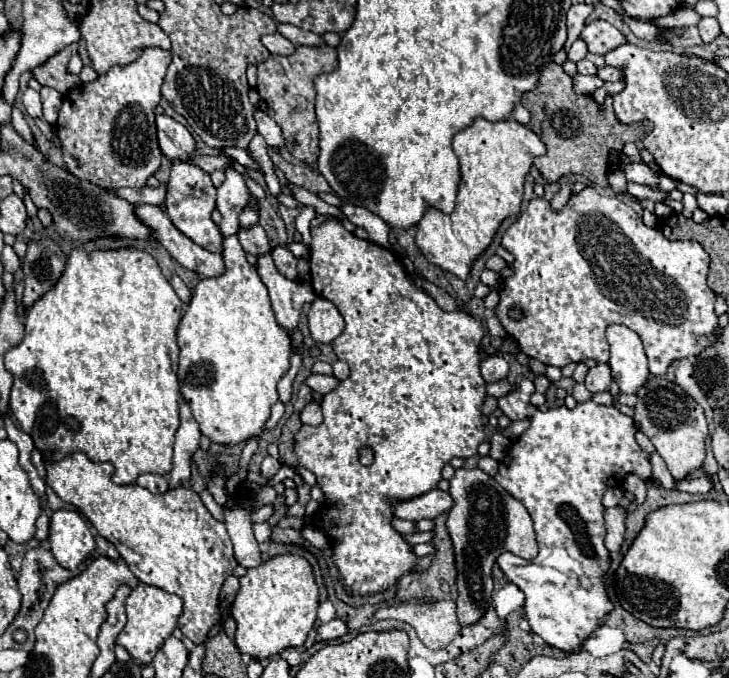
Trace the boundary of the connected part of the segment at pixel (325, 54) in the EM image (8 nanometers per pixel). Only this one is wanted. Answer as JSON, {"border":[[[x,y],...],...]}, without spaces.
{"border":[[[321,44],[321,46],[297,46],[291,56],[271,54],[257,68],[257,90],[261,94],[259,108],[271,116],[283,130],[285,148],[301,162],[315,164],[319,156],[319,126],[315,116],[315,86],[313,78],[317,74],[333,72],[339,66],[337,50]]]}

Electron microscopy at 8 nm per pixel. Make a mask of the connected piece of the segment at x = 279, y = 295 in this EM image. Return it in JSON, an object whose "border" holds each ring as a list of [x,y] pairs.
{"border":[[[269,254],[257,256],[257,272],[269,290],[277,322],[289,332],[295,330],[299,324],[299,314],[303,304],[313,302],[317,298],[311,284],[283,278],[283,274],[277,270]]]}

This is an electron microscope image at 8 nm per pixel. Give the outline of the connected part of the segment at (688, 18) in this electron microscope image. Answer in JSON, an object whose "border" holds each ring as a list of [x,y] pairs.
{"border":[[[677,8],[673,12],[669,12],[667,16],[659,16],[653,20],[645,20],[651,22],[655,26],[663,26],[663,28],[681,28],[681,26],[697,26],[701,20],[701,16],[691,10],[691,8]]]}

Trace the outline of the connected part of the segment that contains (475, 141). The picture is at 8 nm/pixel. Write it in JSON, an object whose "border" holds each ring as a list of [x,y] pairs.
{"border":[[[477,118],[471,126],[457,132],[453,138],[453,150],[461,164],[461,184],[451,214],[443,214],[437,208],[427,208],[417,224],[417,246],[423,256],[459,278],[469,276],[473,260],[491,244],[499,224],[521,211],[523,182],[535,156],[545,154],[545,144],[527,126],[517,120],[489,122]]]}

